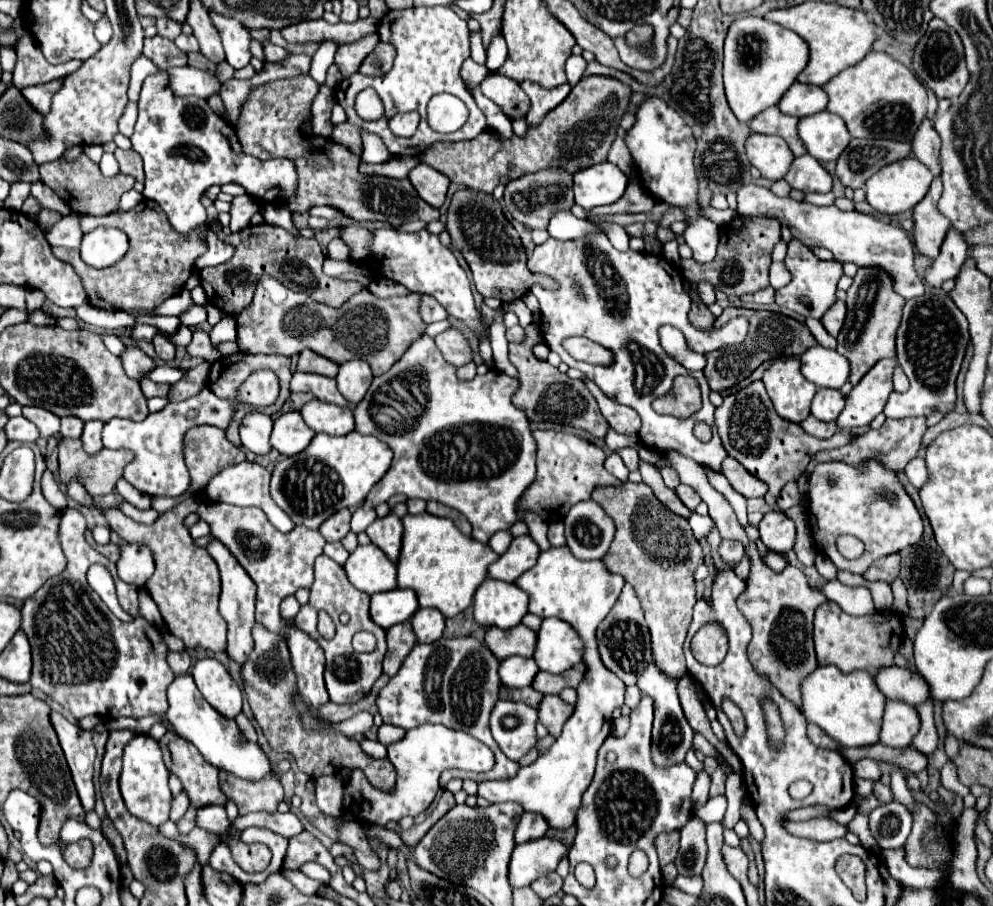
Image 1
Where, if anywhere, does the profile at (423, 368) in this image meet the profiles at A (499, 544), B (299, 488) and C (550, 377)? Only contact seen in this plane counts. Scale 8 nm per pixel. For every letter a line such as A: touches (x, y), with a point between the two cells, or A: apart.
A: touches (498, 531)
B: touches (391, 451)
C: touches (513, 403)

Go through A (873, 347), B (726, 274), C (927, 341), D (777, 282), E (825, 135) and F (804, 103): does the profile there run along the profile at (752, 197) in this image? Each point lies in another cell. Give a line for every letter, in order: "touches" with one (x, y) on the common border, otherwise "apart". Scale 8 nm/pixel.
A: touches (889, 277)
B: touches (761, 216)
C: touches (917, 296)
D: apart
E: apart
F: apart

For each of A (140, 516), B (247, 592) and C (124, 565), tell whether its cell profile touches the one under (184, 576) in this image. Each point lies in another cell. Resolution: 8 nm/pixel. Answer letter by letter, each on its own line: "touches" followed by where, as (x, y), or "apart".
A: touches (138, 521)
B: touches (219, 595)
C: touches (151, 553)

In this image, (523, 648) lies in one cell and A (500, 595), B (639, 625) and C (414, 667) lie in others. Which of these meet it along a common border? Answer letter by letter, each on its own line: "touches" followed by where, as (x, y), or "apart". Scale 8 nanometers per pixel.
A: touches (504, 629)
B: apart
C: touches (491, 651)

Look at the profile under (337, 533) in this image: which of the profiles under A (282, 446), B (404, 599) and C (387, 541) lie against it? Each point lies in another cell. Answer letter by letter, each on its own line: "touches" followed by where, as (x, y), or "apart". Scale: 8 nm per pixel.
A: apart
B: apart
C: apart

